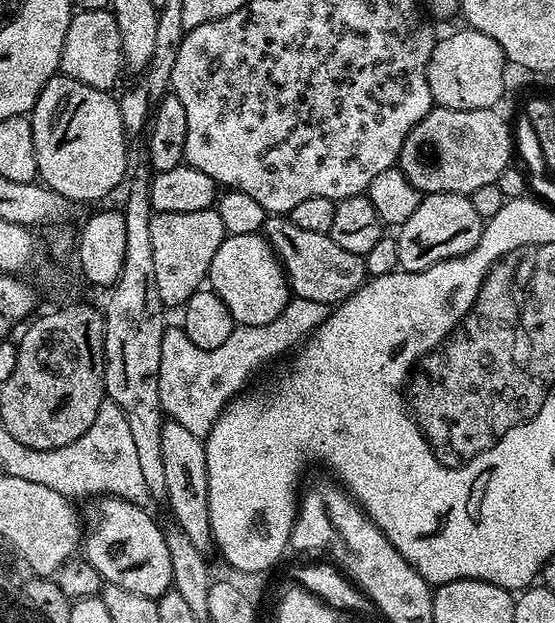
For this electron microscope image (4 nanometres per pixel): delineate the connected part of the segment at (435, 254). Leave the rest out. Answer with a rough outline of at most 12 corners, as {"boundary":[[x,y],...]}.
{"boundary":[[424,195],[395,232],[399,270],[470,253],[471,198]]}

